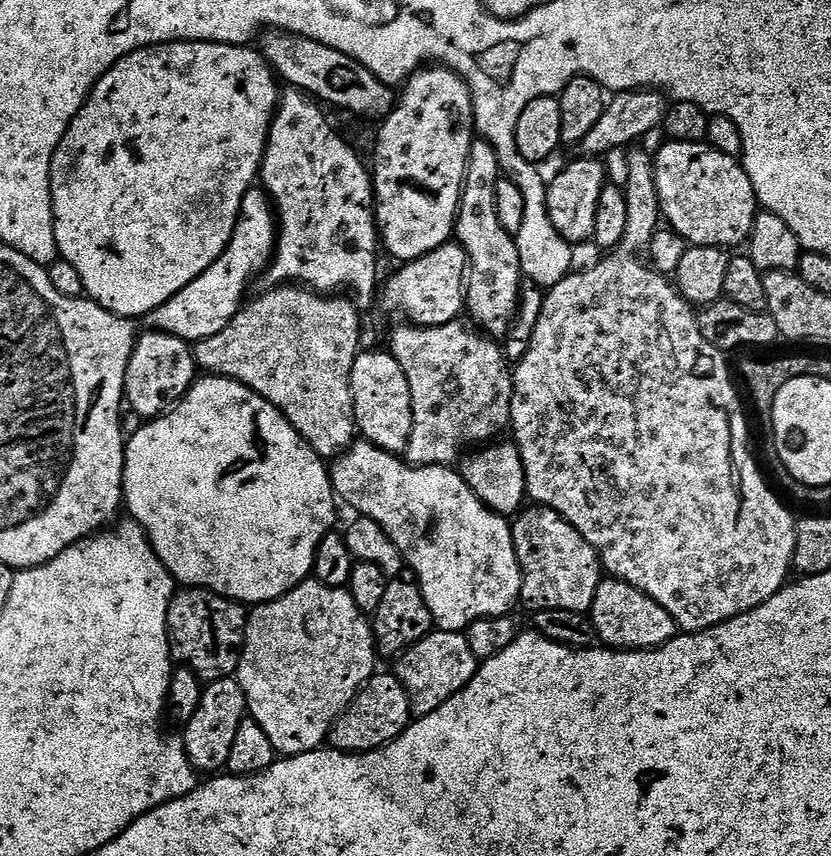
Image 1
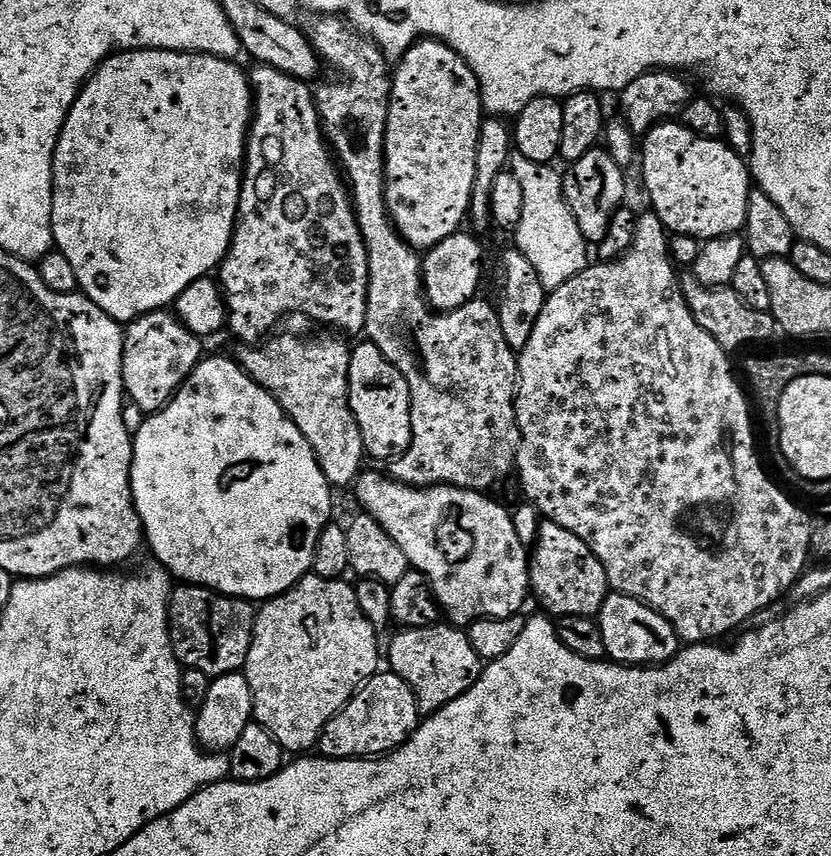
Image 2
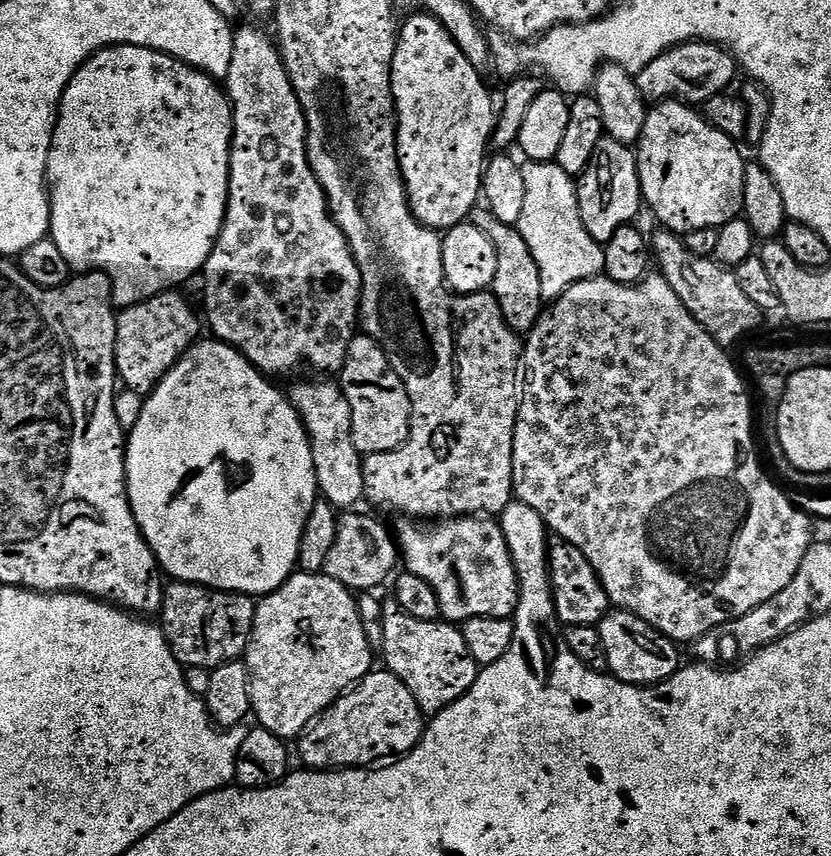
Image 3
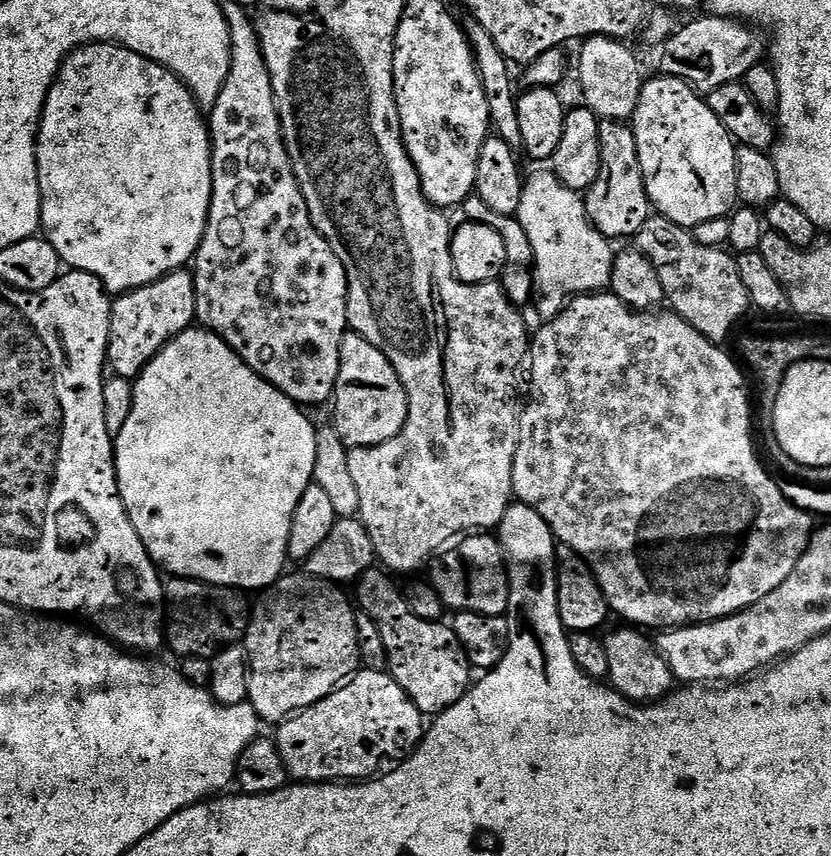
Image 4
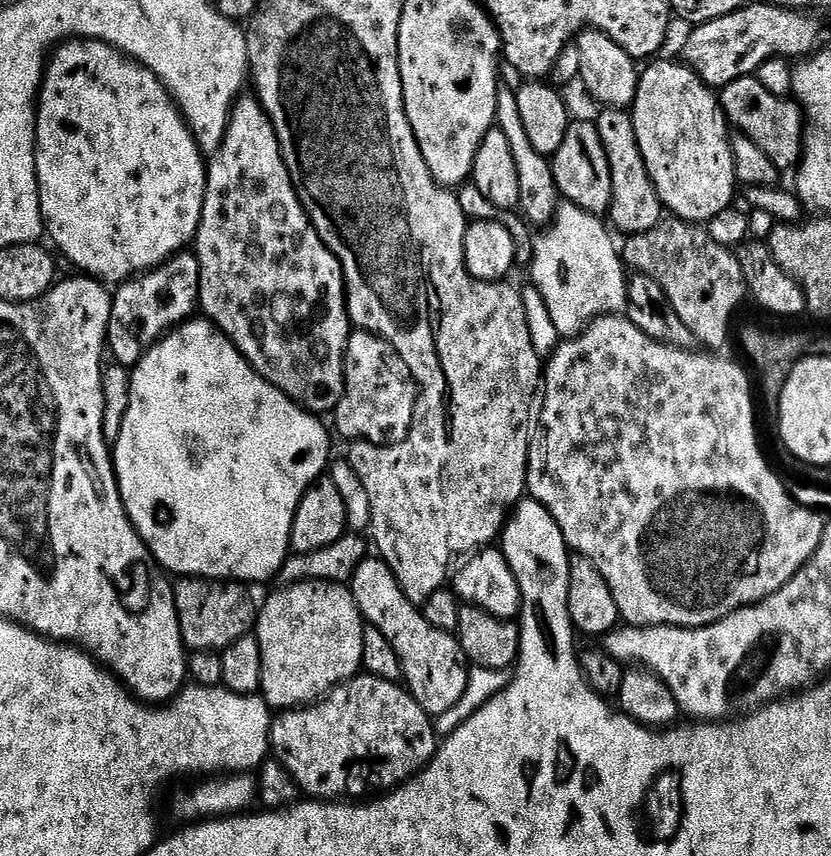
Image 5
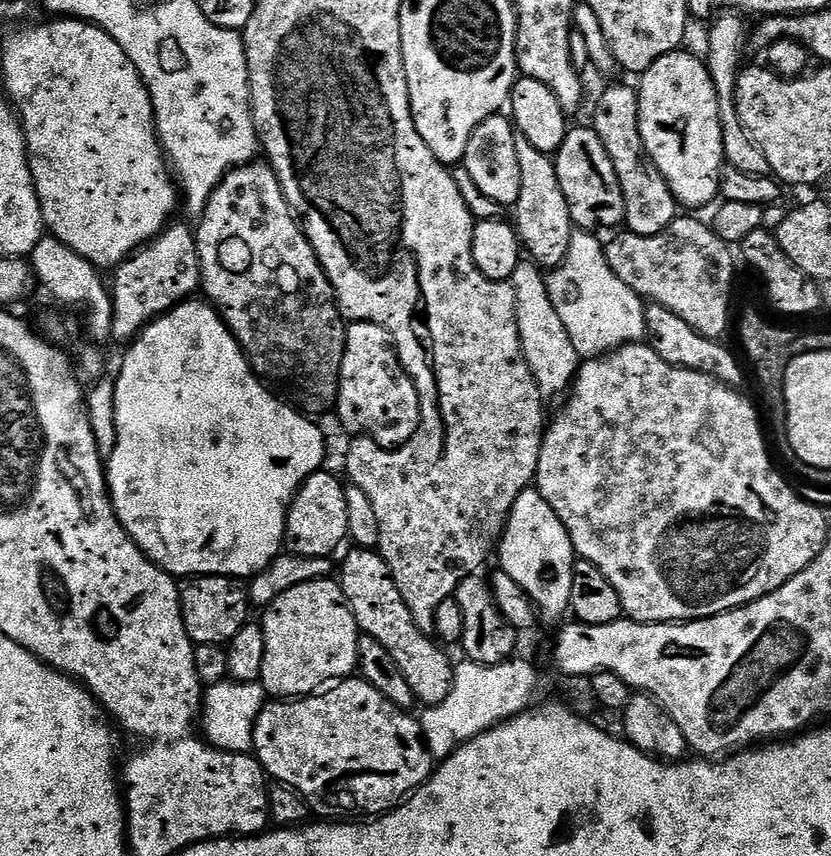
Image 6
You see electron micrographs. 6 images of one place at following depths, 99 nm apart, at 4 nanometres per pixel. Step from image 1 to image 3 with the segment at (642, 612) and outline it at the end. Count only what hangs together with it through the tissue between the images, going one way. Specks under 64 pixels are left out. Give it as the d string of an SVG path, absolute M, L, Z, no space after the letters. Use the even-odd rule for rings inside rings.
M609 610L600 621L602 643L606 645L606 658L608 659L608 672L617 676L627 684L647 686L660 684L670 678L682 666L677 641L671 640L662 634L650 622L646 622L633 612L623 610Z

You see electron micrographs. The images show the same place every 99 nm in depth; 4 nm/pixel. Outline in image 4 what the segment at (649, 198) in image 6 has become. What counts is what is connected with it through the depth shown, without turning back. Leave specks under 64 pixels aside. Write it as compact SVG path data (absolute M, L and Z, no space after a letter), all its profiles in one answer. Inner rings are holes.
M623 120L600 121L600 179L593 188L586 193L588 217L597 230L607 238L609 242L634 238L646 226L654 209L648 200L646 182L642 174L642 162L638 162L638 142L634 138L631 127Z

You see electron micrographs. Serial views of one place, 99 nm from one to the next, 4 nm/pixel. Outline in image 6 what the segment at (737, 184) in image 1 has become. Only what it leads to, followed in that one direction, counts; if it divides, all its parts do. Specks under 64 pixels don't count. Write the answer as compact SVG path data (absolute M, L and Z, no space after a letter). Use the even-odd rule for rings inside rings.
M677 50L666 54L662 58L658 58L658 62L654 62L654 66L650 66L639 77L638 91L640 94L640 101L638 102L638 126L642 134L642 142L646 146L646 154L654 162L654 166L658 166L658 170L662 174L662 178L666 178L666 182L670 186L672 193L676 195L677 205L686 207L688 210L696 210L692 208L704 208L712 199L717 199L720 196L720 177L726 167L724 159L724 151L722 150L722 126L720 125L720 99L716 93L714 82L708 73L708 65L703 59L700 60L696 56L691 56L685 50Z

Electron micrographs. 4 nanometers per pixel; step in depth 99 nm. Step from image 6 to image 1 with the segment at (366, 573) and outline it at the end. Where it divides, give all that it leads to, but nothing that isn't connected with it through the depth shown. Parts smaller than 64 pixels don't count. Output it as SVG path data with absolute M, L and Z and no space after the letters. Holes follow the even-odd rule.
M439 630L429 632L412 648L406 649L399 659L395 661L395 664L395 675L399 676L400 684L406 690L408 705L412 708L413 717L416 718L428 716L434 710L438 710L438 706L442 706L450 698L454 698L454 694L458 694L476 677L478 667L477 658L468 645L467 635L459 632L441 632Z

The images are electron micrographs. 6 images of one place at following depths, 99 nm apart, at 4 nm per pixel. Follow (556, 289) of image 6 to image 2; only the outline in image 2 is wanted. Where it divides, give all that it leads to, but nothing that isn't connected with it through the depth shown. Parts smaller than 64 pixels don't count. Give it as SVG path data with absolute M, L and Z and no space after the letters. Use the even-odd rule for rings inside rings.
M519 154L513 155L510 161L510 170L514 178L518 178L519 184L522 185L522 218L514 230L514 236L516 236L514 244L522 250L522 254L526 254L526 258L530 258L534 270L538 270L538 278L542 278L542 286L545 290L570 282L570 278L574 278L590 264L590 259L588 260L590 245L584 239L582 230L578 230L578 224L574 222L572 211L564 200L564 181L561 173L556 173L554 169L555 167L552 166L530 162Z

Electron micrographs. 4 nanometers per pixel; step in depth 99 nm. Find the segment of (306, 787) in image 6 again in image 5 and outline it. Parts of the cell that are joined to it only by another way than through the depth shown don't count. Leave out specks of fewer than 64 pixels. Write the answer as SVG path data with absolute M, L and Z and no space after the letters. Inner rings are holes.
M360 674L333 688L319 702L281 711L272 722L270 752L296 779L296 787L303 795L305 792L305 797L321 802L340 802L345 798L356 802L399 788L432 761L437 747L438 733L433 717L428 716L422 706L418 706L407 687Z

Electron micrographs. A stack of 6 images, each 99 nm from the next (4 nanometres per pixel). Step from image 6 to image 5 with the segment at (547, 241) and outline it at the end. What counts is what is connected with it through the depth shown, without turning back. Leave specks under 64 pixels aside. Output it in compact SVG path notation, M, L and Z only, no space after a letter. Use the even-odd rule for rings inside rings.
M502 86L498 90L495 127L500 128L502 134L506 134L506 138L510 141L510 151L514 153L514 166L518 166L519 211L529 225L547 226L551 224L552 217L556 215L558 207L558 193L552 166L549 157L538 154L538 150L534 150L534 146L530 143L530 138L526 134L526 126L522 126L522 113L518 111L515 87Z

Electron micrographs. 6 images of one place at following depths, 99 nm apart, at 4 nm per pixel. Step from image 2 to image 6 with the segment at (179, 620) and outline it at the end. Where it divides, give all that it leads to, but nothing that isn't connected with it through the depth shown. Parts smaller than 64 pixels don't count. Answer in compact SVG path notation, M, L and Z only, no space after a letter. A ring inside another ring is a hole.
M198 576L187 581L188 585L180 588L180 609L186 626L186 634L192 639L193 645L198 644L222 644L227 646L242 630L244 624L249 623L248 608L248 584L243 579L235 576Z

